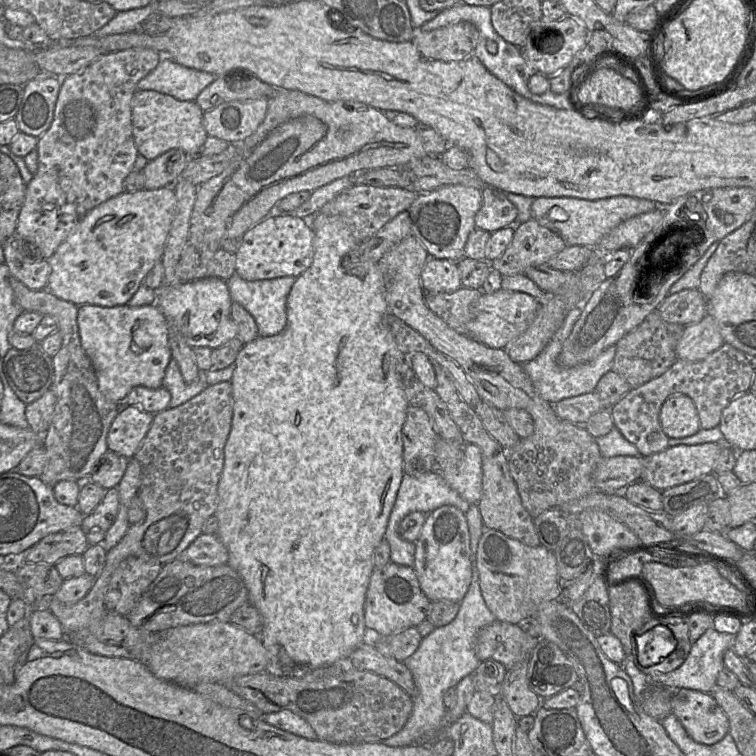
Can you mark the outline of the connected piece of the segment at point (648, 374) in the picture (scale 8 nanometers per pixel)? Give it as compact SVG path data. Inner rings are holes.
M658 310L651 312L636 328L616 343L612 371L623 376L631 388L637 388L665 373L677 360L676 346L684 326L666 322Z

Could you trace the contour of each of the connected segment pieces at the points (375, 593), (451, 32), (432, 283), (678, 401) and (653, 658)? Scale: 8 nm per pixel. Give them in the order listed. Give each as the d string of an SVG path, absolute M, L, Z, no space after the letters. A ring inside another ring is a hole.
M391 561L382 568L374 565L364 604L366 628L375 630L381 636L388 636L416 627L427 619L431 603L421 591L412 567L397 565Z
M460 21L428 32L414 28L411 41L425 59L452 62L472 55L478 39L475 25Z
M429 257L421 273L424 292L452 293L462 287L457 262Z
M675 393L665 400L659 420L669 438L692 436L701 429L697 408L693 400L683 393Z
M657 625L641 635L636 635L637 666L651 666L670 655L677 646L673 632L664 625Z

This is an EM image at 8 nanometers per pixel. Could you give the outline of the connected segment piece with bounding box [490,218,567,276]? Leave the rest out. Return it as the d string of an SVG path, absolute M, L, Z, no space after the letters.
M534 218L524 223L510 226L515 226L514 236L510 245L499 258L490 263L491 269L499 271L503 276L523 274L529 266L547 264L551 258L567 246L560 235L541 226Z

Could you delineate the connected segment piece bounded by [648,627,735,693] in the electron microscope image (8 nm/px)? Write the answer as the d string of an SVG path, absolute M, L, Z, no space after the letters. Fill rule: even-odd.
M710 627L693 643L688 657L681 666L668 673L648 675L650 684L658 682L670 689L689 688L712 693L718 674L724 667L723 655L727 649L732 648L734 639L735 635L719 632L714 627Z

